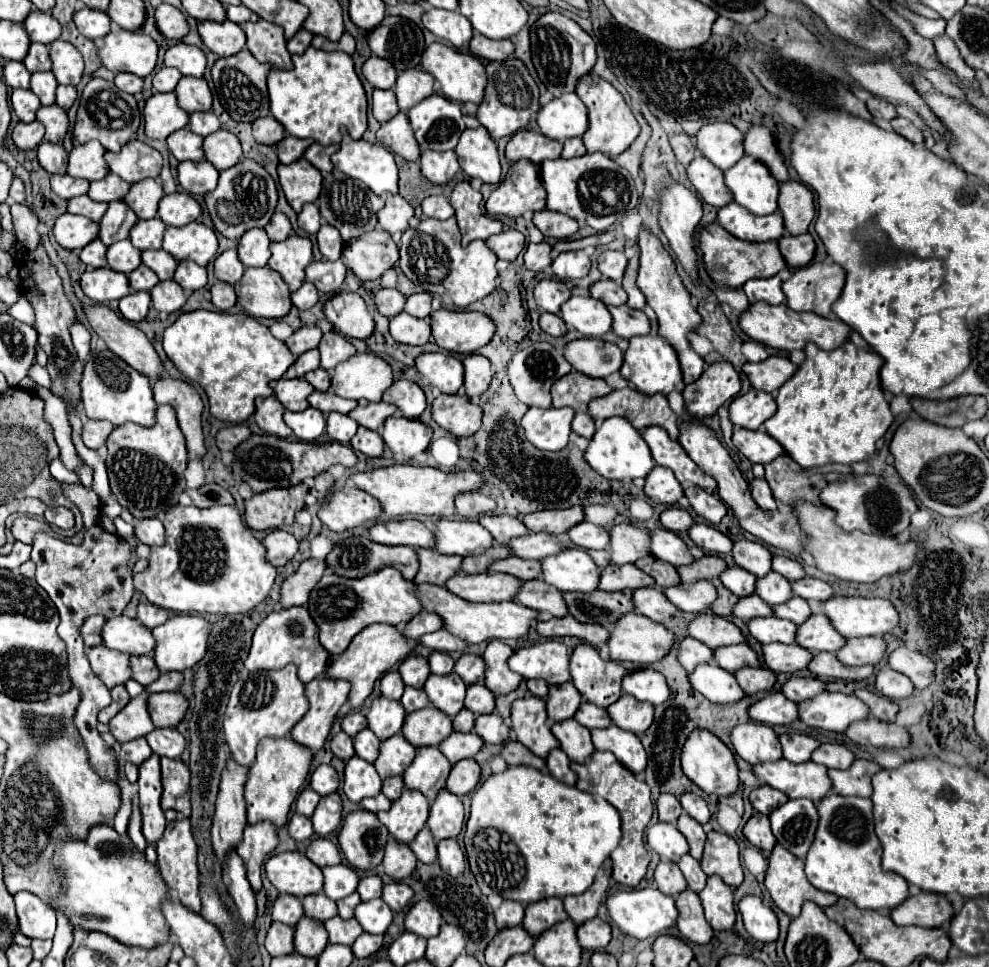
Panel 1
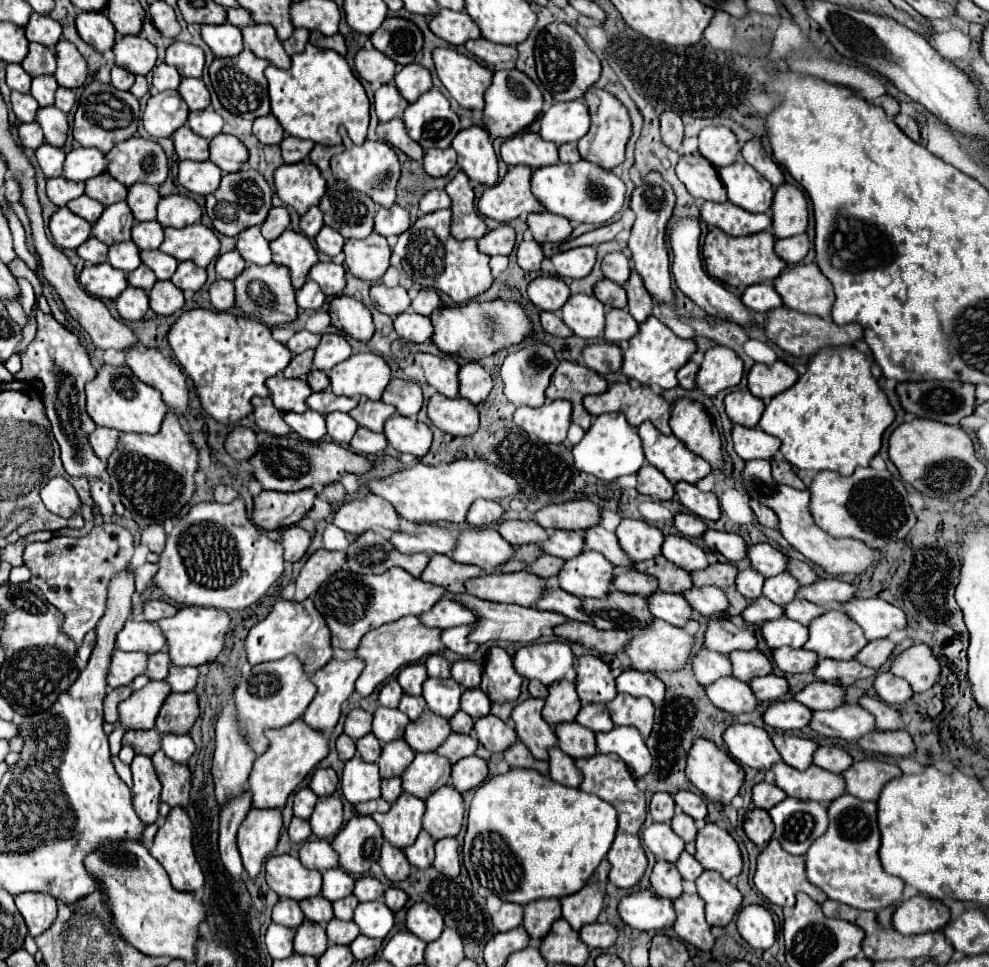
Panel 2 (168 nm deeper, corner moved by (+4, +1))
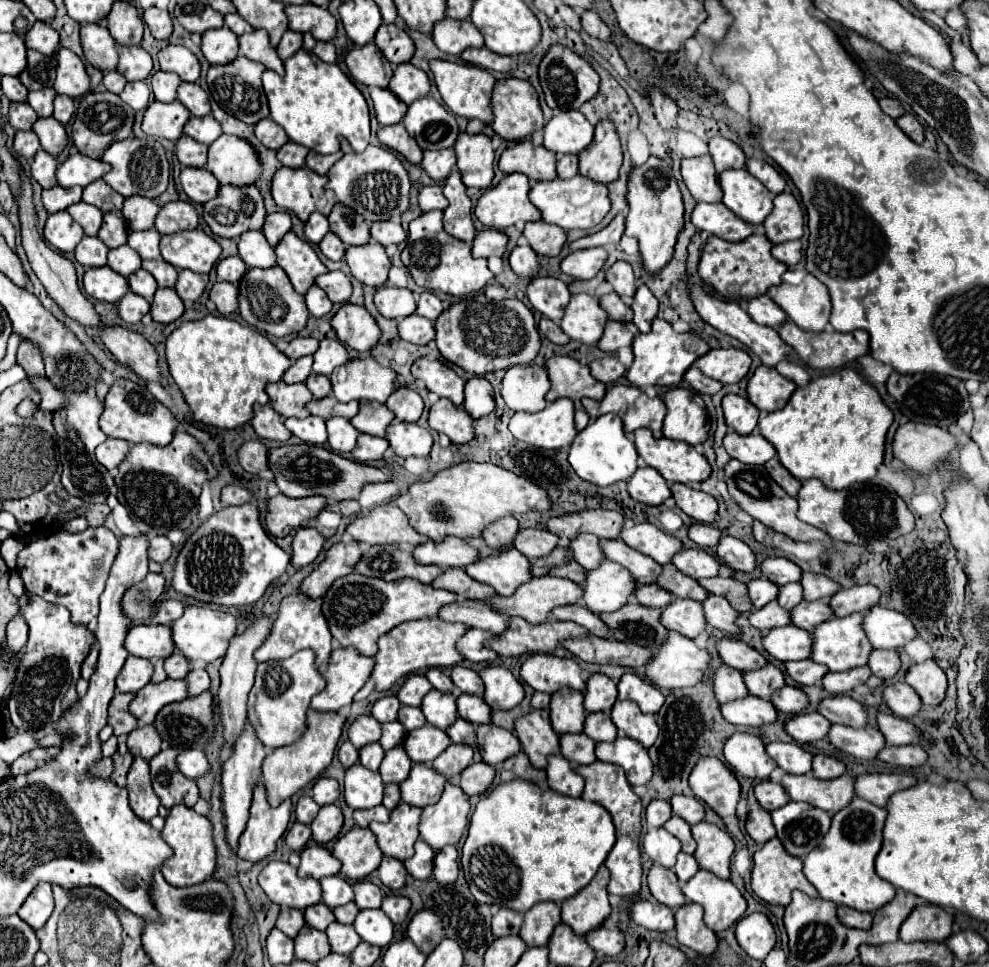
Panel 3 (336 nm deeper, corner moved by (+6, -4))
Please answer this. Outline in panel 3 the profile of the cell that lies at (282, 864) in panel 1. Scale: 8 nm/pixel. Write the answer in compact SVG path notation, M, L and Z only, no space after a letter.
M269 862L259 874L259 886L271 902L305 910L321 902L321 886L315 878L299 878L289 862Z

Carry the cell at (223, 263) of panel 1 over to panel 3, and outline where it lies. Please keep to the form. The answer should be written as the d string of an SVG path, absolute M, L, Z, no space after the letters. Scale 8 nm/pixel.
M239 256L225 258L225 260L221 260L219 266L217 266L217 276L219 276L219 280L231 282L231 284L239 284L239 280L243 278L245 272L247 272L247 266L245 266L245 262L239 260Z

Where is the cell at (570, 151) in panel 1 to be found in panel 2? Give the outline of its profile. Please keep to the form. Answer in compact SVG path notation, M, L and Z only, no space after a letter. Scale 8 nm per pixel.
M563 143L563 145L559 145L559 161L561 163L575 163L579 159L581 159L581 155L579 155L575 143Z

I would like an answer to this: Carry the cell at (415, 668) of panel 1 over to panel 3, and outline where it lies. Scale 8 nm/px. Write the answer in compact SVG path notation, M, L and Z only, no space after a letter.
M411 674L411 676L403 682L397 698L399 698L401 704L405 704L405 706L421 706L421 700L425 698L425 694L427 694L431 688L433 688L433 686L429 684L429 680L427 680L423 674Z

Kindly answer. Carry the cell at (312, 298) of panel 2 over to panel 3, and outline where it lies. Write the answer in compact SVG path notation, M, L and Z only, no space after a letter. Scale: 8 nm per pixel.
M313 284L313 286L309 288L309 292L305 294L305 302L307 302L309 312L311 312L315 318L323 318L323 316L329 314L331 308L333 308L331 300L327 298L327 294L325 294L319 286L315 286L315 284Z

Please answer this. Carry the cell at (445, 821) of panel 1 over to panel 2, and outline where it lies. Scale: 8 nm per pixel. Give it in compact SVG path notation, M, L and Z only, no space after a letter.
M451 785L439 787L425 801L427 811L423 815L423 829L437 841L443 837L455 837L463 825L463 799Z

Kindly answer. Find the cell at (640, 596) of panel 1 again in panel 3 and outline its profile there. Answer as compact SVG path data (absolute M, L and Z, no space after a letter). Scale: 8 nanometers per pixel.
M675 598L661 614L661 622L667 630L679 632L687 638L697 638L707 630L707 620L701 602Z

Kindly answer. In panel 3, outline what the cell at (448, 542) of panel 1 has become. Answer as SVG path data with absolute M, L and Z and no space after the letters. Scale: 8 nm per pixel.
M513 546L489 558L479 558L479 562L469 564L465 572L473 580L489 584L501 596L511 596L521 584L533 578L531 562Z

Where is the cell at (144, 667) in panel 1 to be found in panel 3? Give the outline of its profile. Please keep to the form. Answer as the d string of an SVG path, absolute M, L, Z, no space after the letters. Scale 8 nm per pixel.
M173 652L169 658L165 658L165 672L169 678L185 678L191 670L191 662L181 656L181 652Z

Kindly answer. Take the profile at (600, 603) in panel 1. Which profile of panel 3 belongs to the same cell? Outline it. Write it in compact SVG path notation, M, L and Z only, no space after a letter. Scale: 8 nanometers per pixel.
M629 602L617 612L601 614L601 620L613 630L615 640L641 644L651 650L657 650L669 634L659 618L661 610L647 608L637 602Z

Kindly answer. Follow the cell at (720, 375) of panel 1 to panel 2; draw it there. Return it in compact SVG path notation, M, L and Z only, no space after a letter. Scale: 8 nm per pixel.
M717 345L705 353L695 383L703 395L715 397L719 391L739 385L741 375L743 361L731 349Z

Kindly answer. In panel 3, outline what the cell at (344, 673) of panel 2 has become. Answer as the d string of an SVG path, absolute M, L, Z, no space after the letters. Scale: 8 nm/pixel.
M337 648L331 654L327 672L323 674L327 686L313 696L311 708L319 712L337 712L353 702L353 696L363 688L373 672L373 658L361 656L355 648Z

